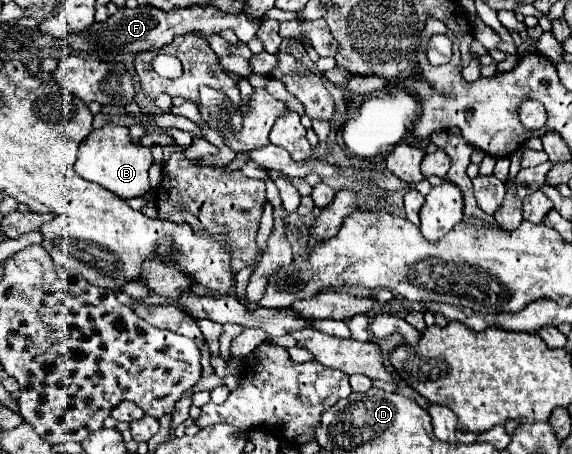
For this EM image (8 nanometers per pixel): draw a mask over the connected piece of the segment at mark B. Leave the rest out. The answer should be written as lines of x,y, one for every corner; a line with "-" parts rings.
103,126
99,130
93,130
79,148
79,158
77,158
77,174
89,182
95,182
113,194
117,194
123,200
143,196
145,192
151,190
149,186
149,176
147,170
153,164
153,156
149,148
137,144
137,140
131,138
129,130
125,126

